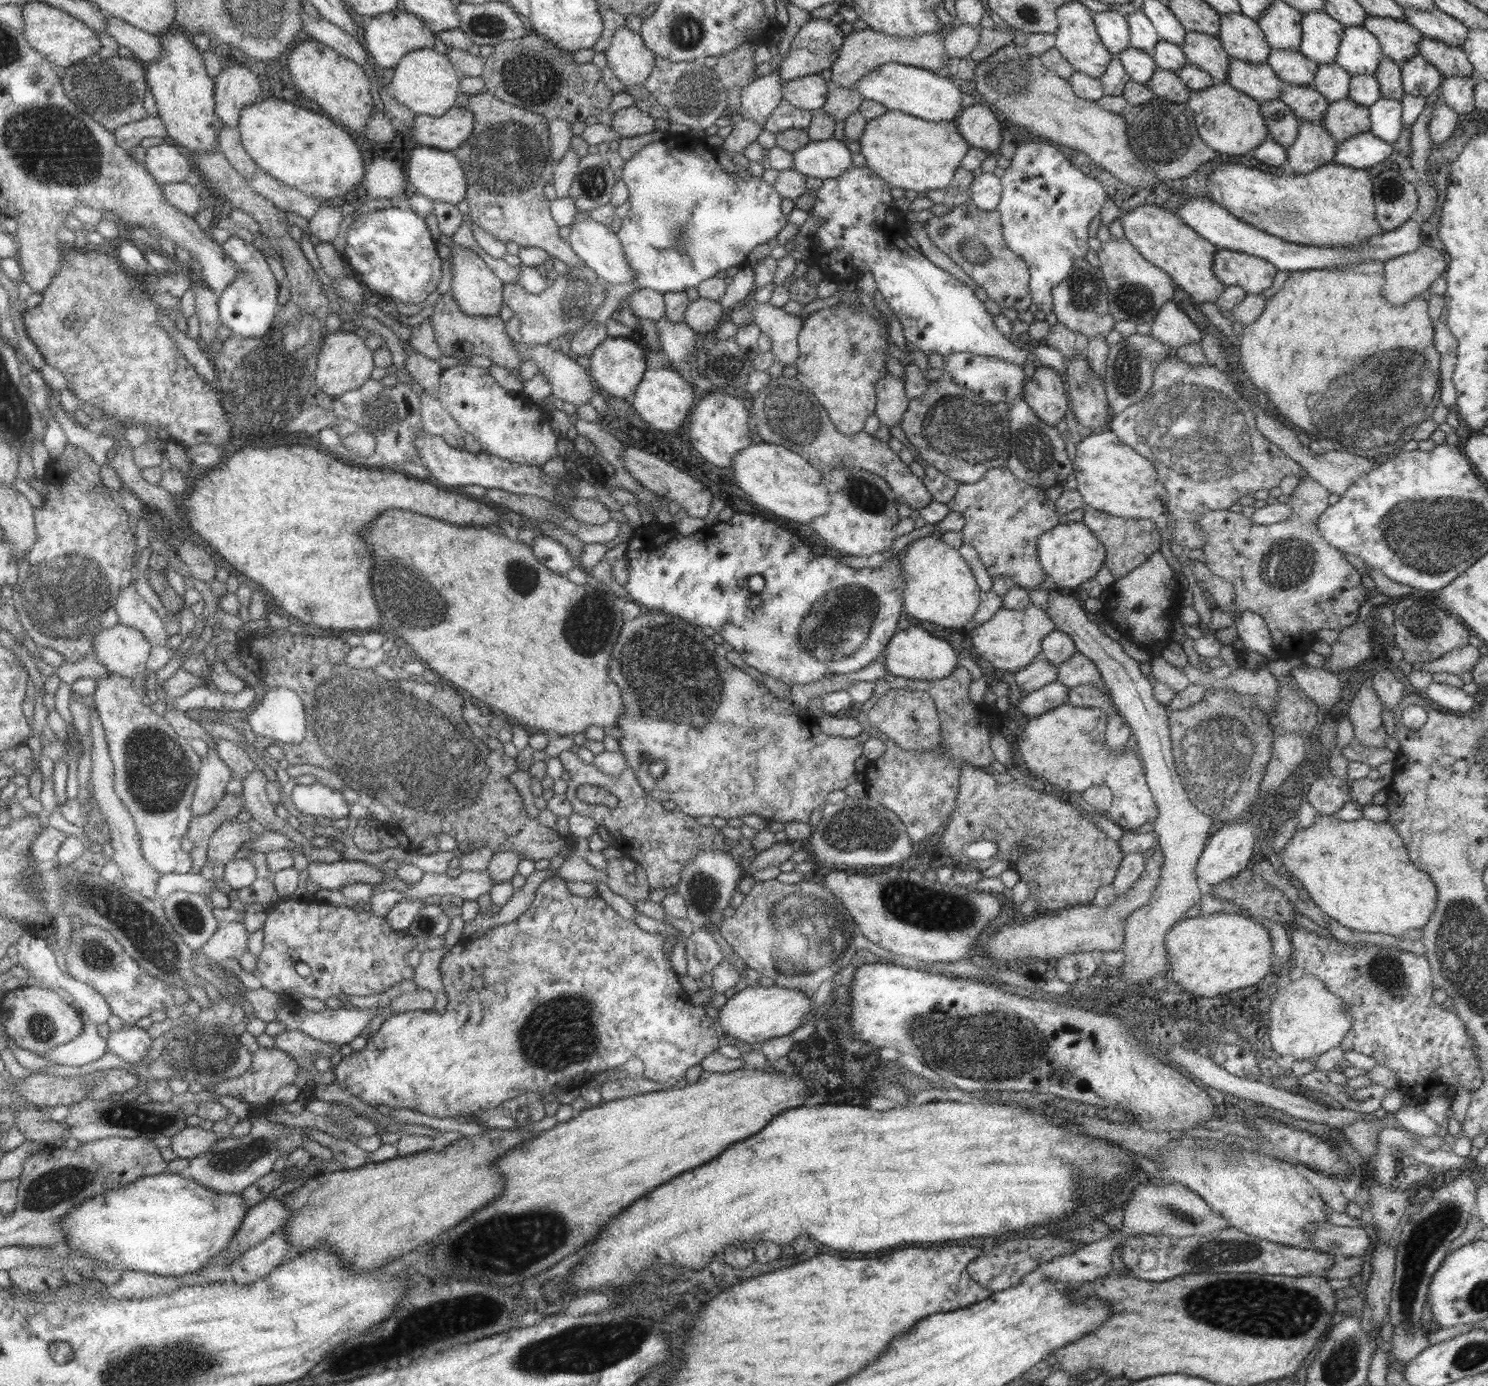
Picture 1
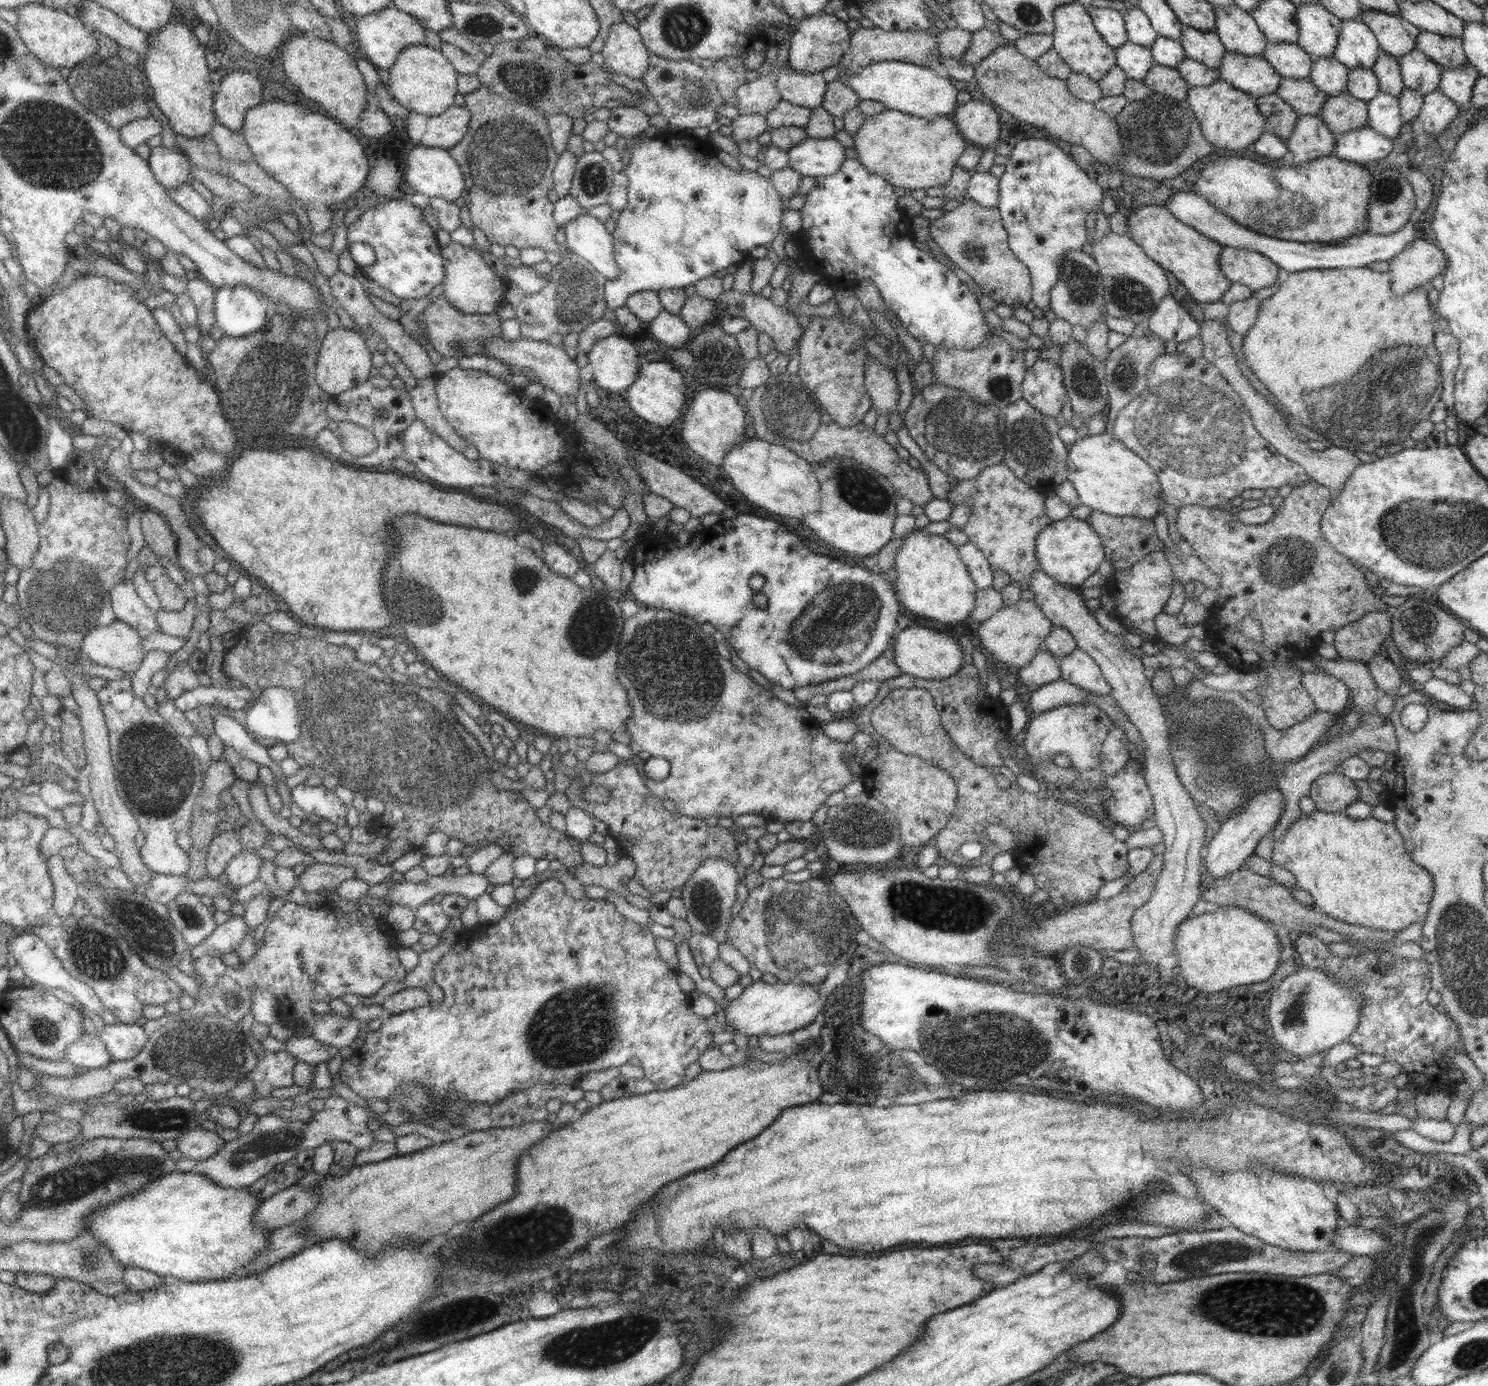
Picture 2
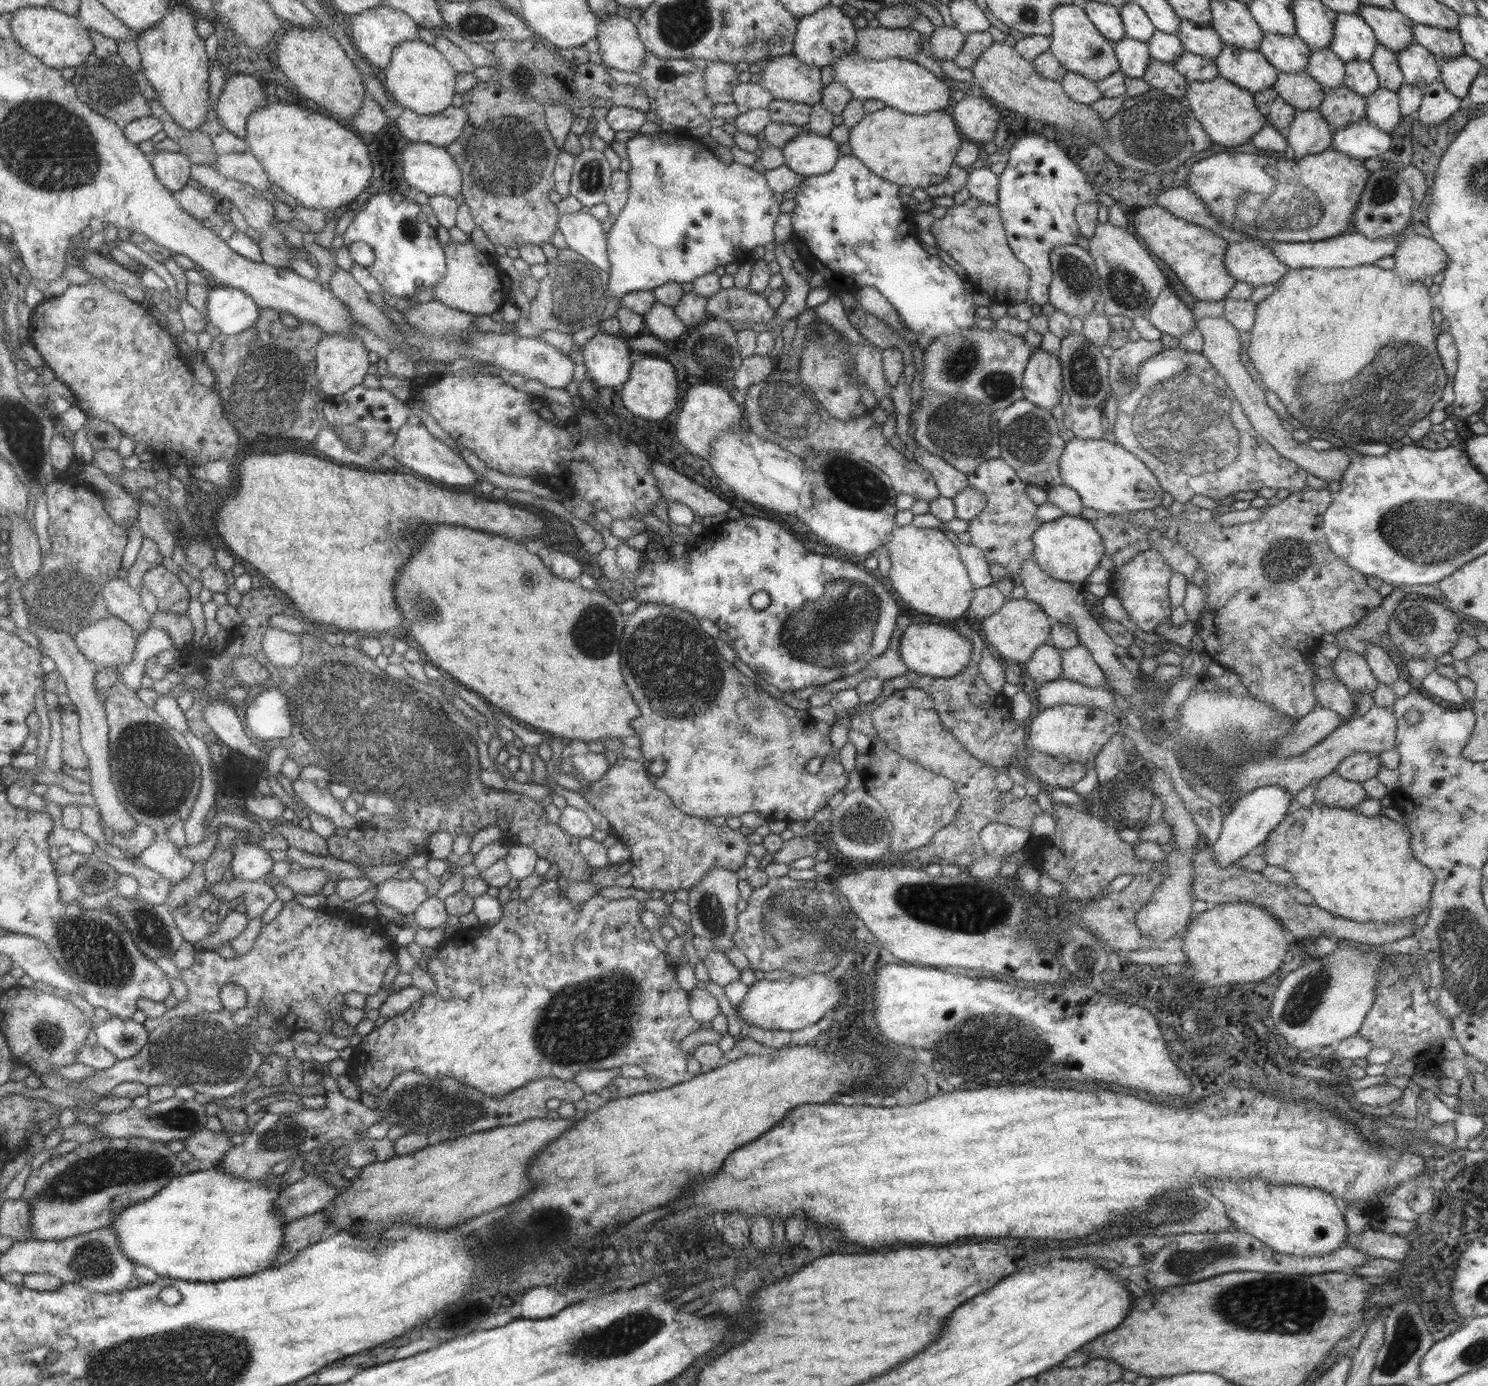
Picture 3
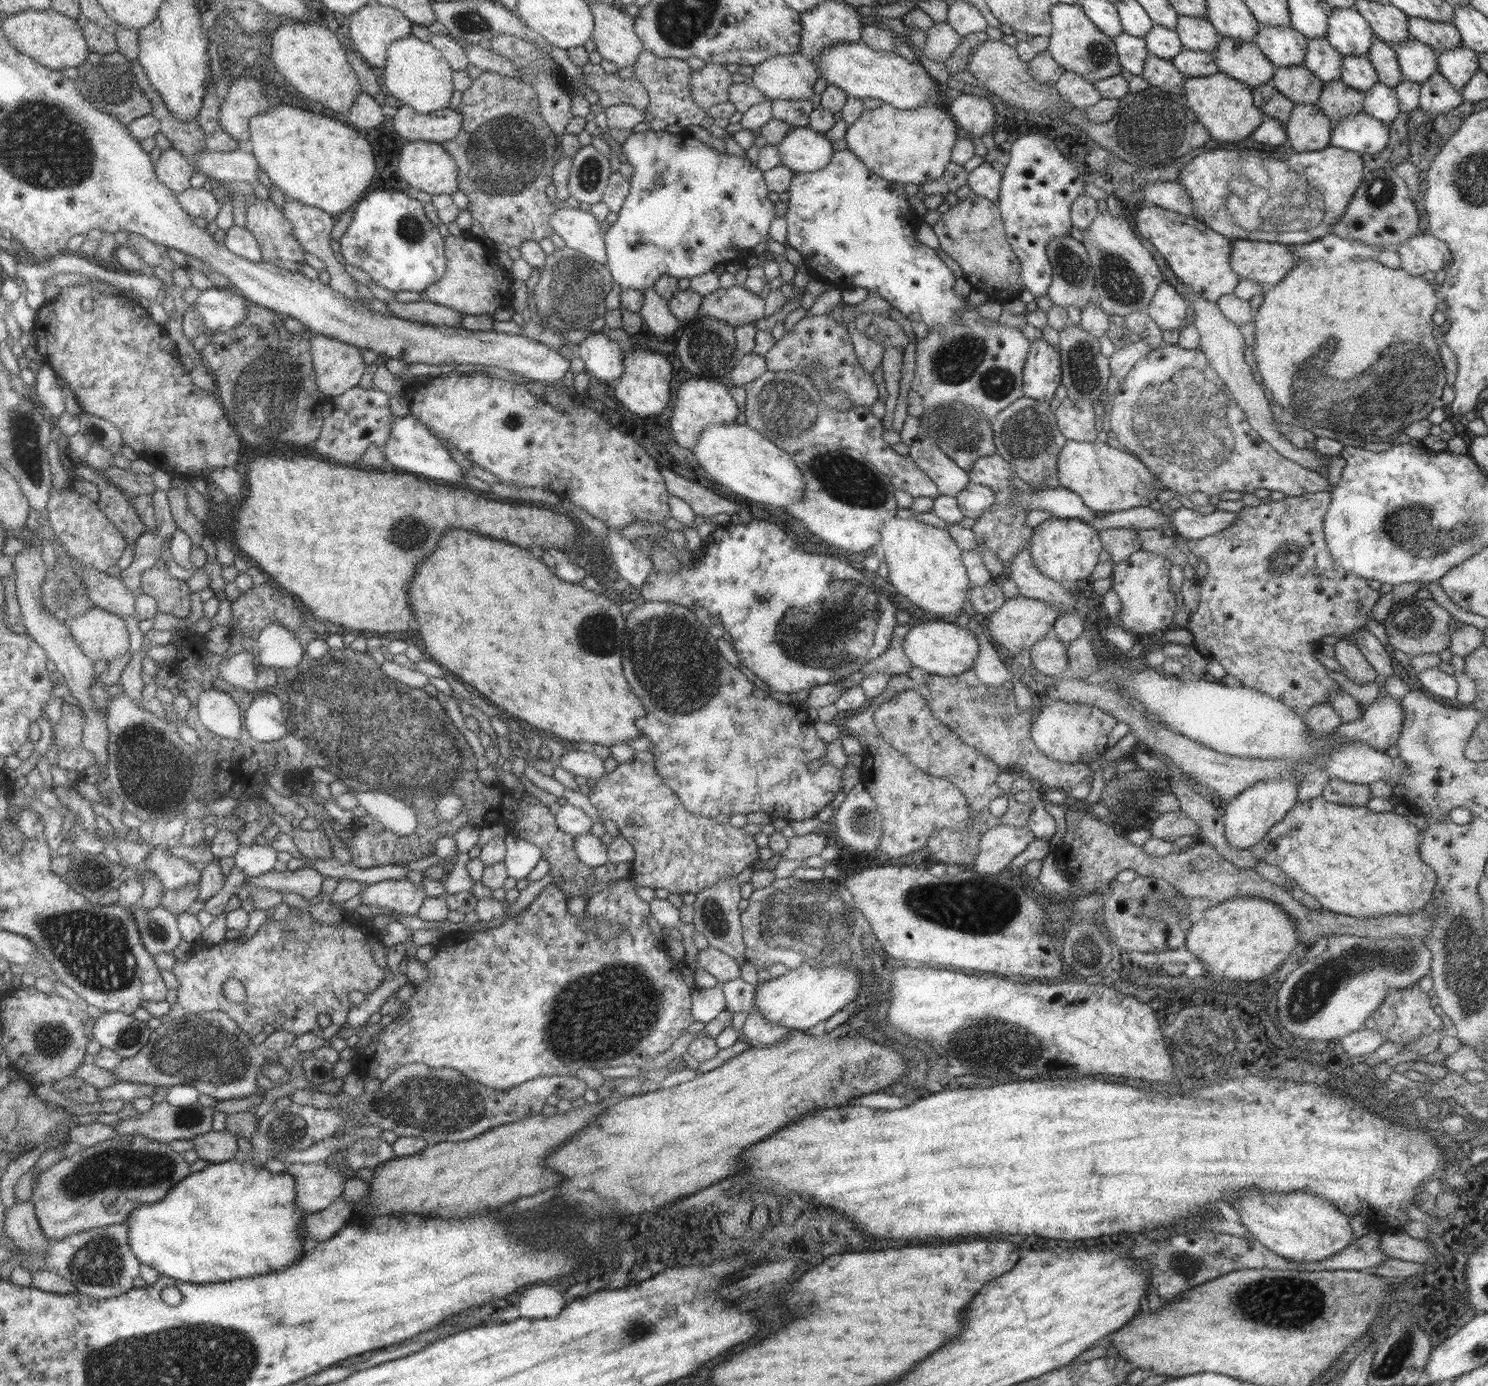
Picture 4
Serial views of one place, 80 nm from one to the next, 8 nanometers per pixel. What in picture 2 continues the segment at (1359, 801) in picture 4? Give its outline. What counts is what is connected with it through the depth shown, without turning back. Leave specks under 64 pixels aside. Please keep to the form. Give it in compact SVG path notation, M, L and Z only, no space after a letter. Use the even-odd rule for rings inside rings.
M1329 772L1320 774L1313 780L1308 795L1317 810L1337 812L1357 801L1358 790L1353 780L1340 772Z

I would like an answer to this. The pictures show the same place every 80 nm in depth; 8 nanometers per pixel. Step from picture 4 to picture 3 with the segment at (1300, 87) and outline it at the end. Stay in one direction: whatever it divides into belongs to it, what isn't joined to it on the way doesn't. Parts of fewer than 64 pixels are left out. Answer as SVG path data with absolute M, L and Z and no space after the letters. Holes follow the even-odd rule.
M1305 71L1280 72L1272 88L1296 110L1317 109L1325 95L1321 85Z

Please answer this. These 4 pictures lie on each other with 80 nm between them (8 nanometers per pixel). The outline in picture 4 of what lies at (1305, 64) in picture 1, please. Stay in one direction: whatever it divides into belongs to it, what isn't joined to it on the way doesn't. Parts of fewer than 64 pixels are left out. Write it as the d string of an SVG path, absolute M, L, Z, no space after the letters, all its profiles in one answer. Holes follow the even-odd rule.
M1259 25L1254 43L1276 68L1299 66L1305 58L1308 39L1289 27Z

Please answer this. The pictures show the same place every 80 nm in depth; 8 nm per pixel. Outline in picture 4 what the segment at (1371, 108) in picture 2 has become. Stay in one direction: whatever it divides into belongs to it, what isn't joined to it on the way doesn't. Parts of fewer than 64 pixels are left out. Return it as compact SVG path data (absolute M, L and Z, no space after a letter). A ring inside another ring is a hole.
M1377 81L1364 94L1362 110L1375 120L1389 124L1399 114L1398 98L1394 88Z

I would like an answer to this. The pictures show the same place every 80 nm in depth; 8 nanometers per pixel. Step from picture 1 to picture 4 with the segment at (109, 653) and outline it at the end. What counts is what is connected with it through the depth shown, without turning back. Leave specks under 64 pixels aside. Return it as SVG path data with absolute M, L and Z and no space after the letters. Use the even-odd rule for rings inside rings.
M94 606L87 614L69 621L75 641L91 660L110 662L130 651L122 617Z

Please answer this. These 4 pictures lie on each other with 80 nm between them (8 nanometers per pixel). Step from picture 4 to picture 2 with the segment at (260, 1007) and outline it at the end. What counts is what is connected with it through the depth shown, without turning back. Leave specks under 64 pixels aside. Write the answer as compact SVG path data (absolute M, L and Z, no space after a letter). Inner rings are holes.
M285 902L273 914L262 941L256 946L255 954L234 970L223 965L220 958L206 954L196 958L193 961L194 973L191 974L197 984L194 1005L167 1016L167 1019L216 1014L236 1023L249 1014L251 994L261 990L269 992L279 1004L286 1005L286 1000L291 1001L295 1015L287 1022L299 1026L307 1024L314 1013L309 1007L310 1002L327 1003L345 994L371 997L387 982L399 984L406 974L397 959L397 952L403 946L397 940L395 930L381 918L365 916L359 911L348 914L330 902L318 908ZM225 995L236 1000L234 1007L226 1006Z

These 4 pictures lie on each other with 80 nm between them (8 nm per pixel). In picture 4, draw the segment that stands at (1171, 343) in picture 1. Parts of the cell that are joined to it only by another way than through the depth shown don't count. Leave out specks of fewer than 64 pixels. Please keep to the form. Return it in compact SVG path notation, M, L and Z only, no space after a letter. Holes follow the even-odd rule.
M1161 281L1145 312L1162 331L1180 330L1188 307L1187 300L1173 286Z

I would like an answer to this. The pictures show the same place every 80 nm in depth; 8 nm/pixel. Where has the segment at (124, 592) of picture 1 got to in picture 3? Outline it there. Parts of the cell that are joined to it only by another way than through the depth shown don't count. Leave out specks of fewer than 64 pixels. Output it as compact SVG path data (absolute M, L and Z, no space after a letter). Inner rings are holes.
M111 578L102 584L100 595L105 601L108 614L126 621L138 635L149 629L149 614L142 606L140 594L123 578Z

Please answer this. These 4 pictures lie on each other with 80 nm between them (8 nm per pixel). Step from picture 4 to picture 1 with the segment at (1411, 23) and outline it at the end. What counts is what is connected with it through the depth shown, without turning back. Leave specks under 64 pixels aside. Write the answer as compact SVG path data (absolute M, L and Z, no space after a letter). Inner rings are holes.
M1423 36L1418 44L1418 53L1434 66L1443 77L1472 76L1472 64L1459 46L1447 46L1438 40Z

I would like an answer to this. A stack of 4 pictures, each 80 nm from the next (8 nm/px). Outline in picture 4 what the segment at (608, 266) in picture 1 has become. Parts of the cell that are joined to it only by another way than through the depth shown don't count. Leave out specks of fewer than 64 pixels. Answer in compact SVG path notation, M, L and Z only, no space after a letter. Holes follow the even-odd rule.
M557 208L549 219L553 233L559 235L567 247L584 254L599 264L606 264L604 234L589 211L578 208Z

